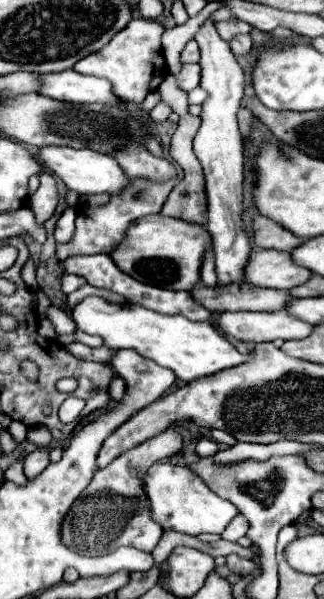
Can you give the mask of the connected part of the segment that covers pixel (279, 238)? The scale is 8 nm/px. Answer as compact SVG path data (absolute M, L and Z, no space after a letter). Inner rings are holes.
M258 215L254 219L254 245L260 249L278 249L278 251L292 251L298 245L304 243L304 239L292 235L288 229L284 229L280 223Z

